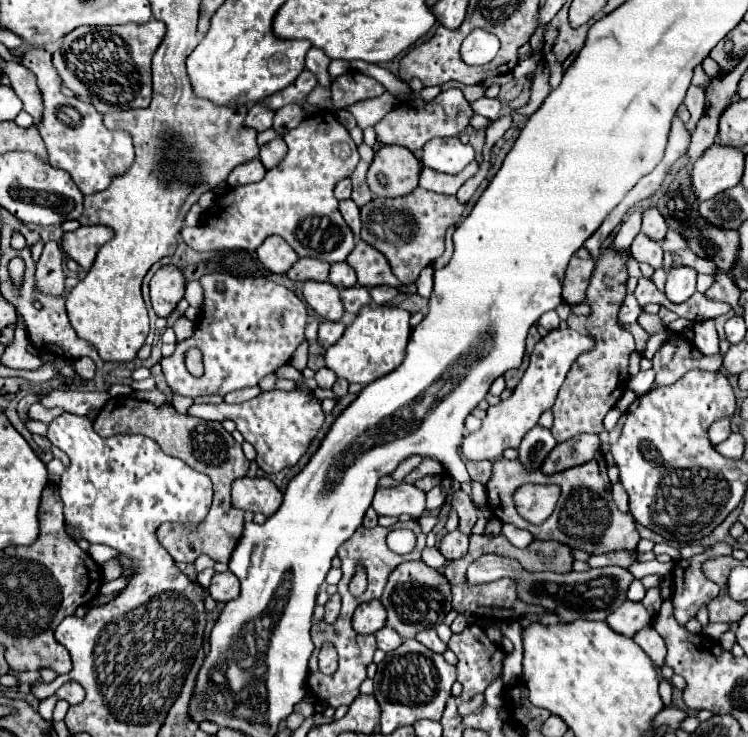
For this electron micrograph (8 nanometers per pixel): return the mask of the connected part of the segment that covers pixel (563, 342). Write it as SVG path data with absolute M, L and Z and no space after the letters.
M557 328L557 330L551 330L545 338L541 338L531 354L531 364L525 370L521 382L515 386L513 394L507 400L499 402L497 406L491 406L487 410L487 416L483 418L483 426L477 432L471 432L463 438L463 454L469 460L499 460L505 448L517 448L525 432L537 426L539 416L545 410L553 408L555 396L575 358L587 352L591 346L593 346L591 336L581 336L571 328L565 328L565 330Z

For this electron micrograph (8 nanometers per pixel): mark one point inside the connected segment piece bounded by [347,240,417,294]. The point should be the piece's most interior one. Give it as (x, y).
(372, 269)

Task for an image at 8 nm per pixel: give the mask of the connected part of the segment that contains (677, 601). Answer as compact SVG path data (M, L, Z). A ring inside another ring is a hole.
M715 544L703 554L697 554L685 562L677 562L673 570L673 606L679 624L687 624L687 620L693 618L699 608L707 606L719 594L719 586L703 574L703 564L719 556L731 556L731 546Z

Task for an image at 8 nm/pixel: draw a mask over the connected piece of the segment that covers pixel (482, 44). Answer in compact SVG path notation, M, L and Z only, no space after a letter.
M473 30L461 44L461 58L469 66L487 64L495 58L499 50L497 36L491 36L485 30Z

